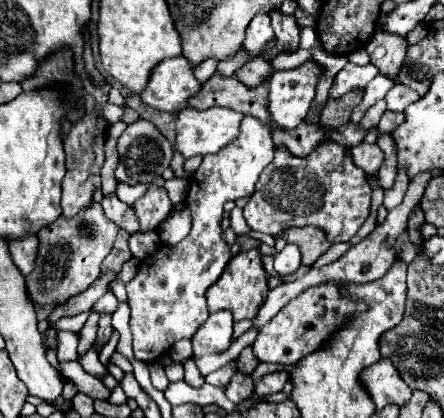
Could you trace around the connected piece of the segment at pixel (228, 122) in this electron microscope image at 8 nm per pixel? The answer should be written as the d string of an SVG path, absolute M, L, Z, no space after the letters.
M213 107L207 111L197 111L197 109L183 109L175 115L175 151L181 153L185 159L195 157L195 155L209 155L209 153L217 153L219 149L223 149L229 141L233 141L237 137L239 131L239 123L241 123L243 115L233 111L233 109L223 109L223 107Z

